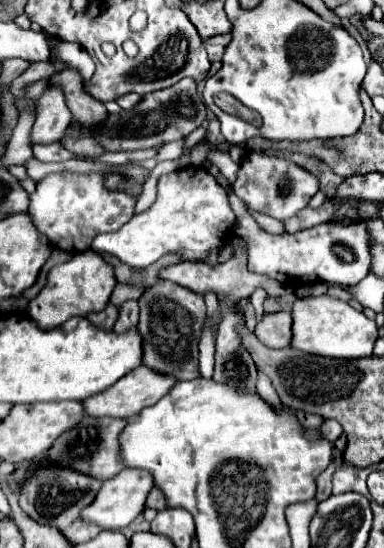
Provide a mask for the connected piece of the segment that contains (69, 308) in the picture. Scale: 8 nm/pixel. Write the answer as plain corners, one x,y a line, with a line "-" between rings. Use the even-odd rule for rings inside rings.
91,249
75,253
67,263
53,267
47,275
47,285
39,291
35,299
29,301
27,313
37,323
39,329
53,329
63,325
67,319
77,315
87,315
95,311
103,311
109,303
109,295
115,287
113,267

